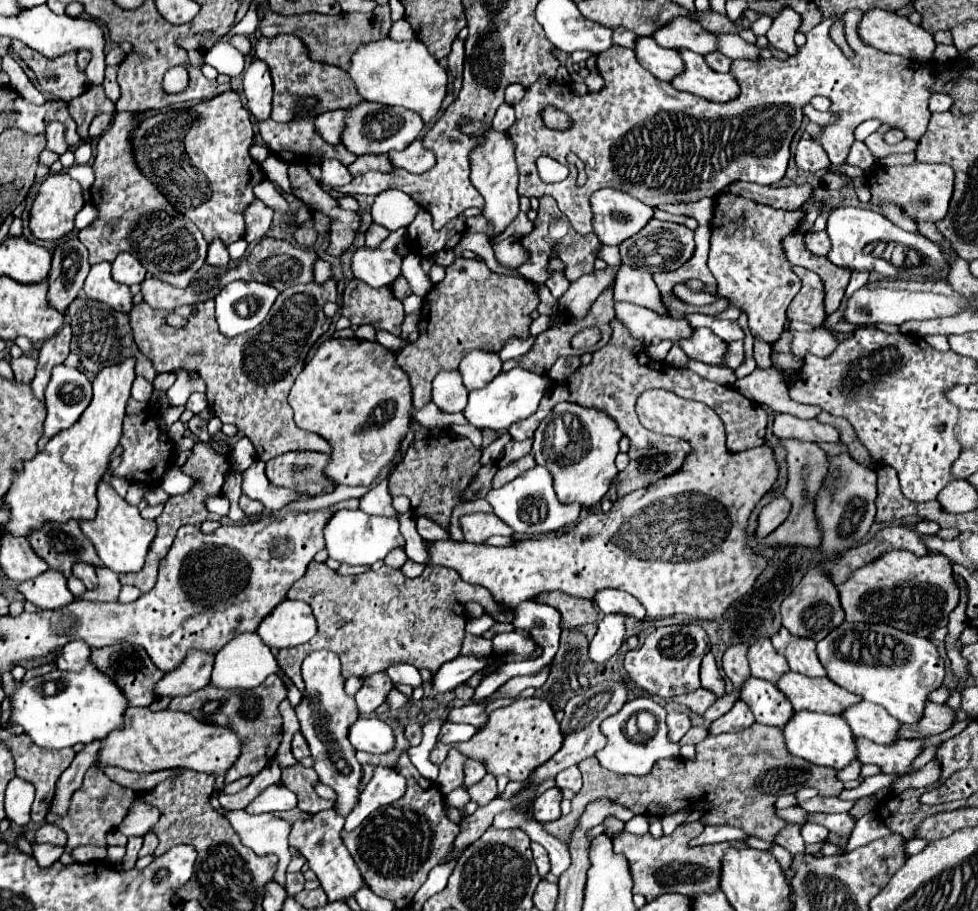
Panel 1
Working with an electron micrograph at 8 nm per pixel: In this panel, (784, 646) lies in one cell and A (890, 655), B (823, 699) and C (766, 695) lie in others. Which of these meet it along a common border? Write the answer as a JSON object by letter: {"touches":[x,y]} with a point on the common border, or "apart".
{"A":{"touches":[820,660]},"B":{"touches":[807,675]},"C":"apart"}

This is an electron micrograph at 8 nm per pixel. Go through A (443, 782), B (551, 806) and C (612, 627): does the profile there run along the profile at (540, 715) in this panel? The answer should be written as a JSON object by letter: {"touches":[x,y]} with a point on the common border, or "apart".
{"A":{"touches":[461,751]},"B":"apart","C":"apart"}

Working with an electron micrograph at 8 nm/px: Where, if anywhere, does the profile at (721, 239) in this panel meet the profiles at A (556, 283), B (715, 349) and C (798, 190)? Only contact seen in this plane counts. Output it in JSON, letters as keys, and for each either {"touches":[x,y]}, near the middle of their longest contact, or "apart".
{"A":"apart","B":"apart","C":{"touches":[760,202]}}

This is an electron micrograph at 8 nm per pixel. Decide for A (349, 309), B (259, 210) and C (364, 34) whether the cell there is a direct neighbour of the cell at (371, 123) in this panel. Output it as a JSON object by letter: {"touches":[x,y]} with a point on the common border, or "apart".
{"A":"apart","B":"apart","C":"apart"}

